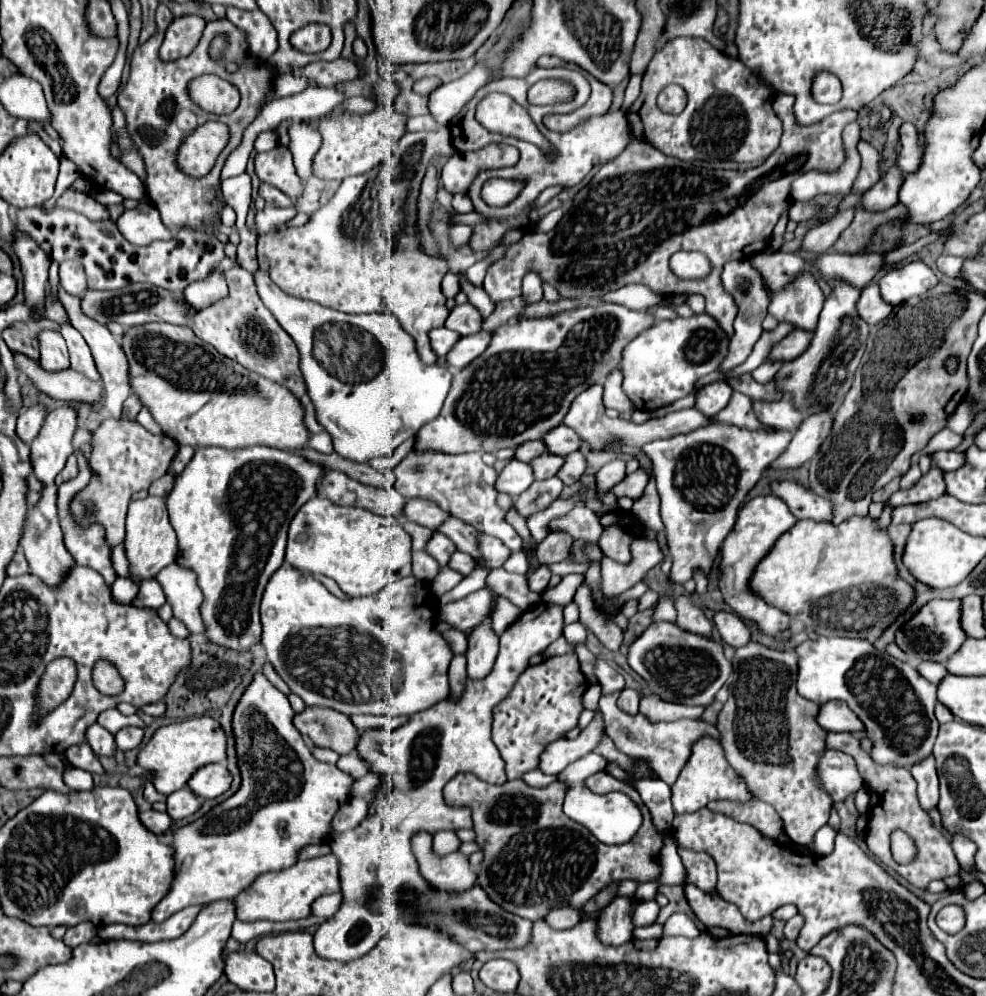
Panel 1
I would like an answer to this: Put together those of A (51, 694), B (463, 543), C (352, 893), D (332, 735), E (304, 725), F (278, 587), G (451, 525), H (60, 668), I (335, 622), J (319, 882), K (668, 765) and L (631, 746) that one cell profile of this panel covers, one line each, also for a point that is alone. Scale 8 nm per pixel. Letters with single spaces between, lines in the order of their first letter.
A H
B G
C
D E
F I
J
K L

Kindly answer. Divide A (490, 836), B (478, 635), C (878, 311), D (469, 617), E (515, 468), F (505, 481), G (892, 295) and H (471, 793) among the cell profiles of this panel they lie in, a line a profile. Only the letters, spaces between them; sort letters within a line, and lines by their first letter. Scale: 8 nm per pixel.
A H
B
C
D
E F
G

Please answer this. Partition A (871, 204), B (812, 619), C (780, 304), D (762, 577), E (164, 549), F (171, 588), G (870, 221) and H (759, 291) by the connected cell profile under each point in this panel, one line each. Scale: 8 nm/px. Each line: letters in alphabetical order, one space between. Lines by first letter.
A
B D
C
E
F
G
H

